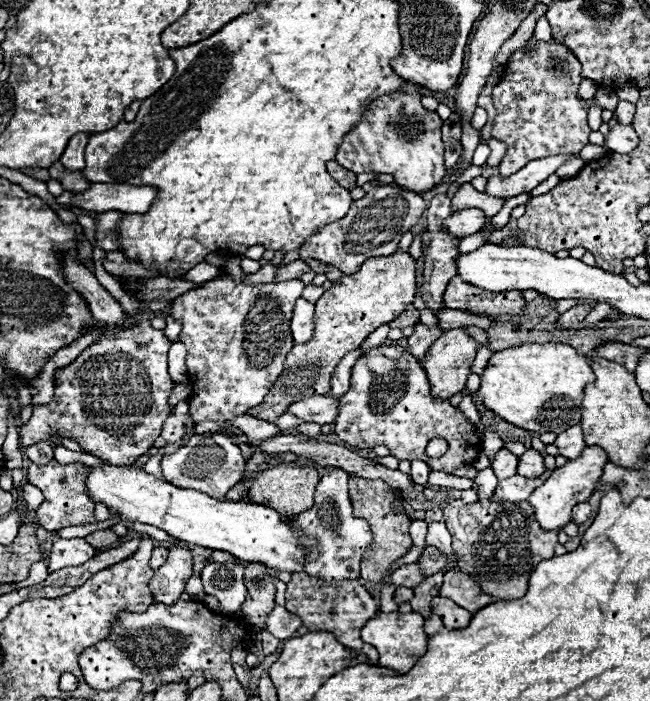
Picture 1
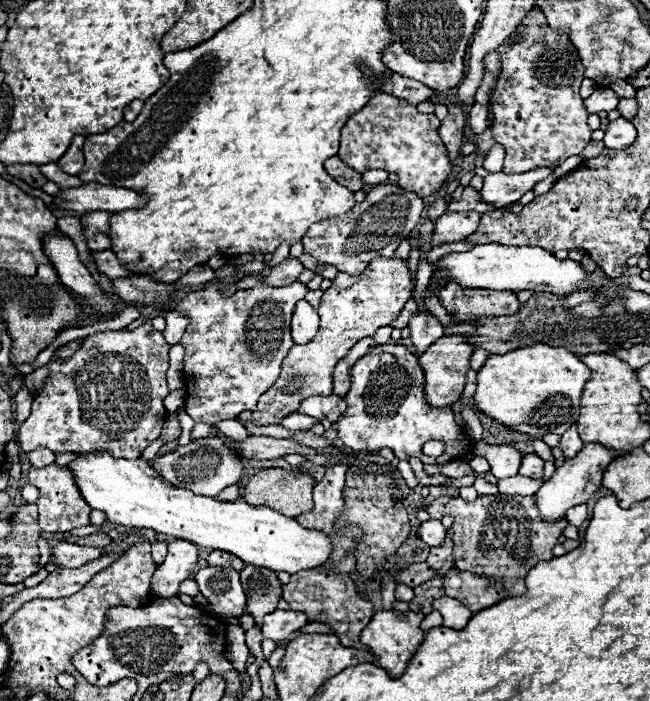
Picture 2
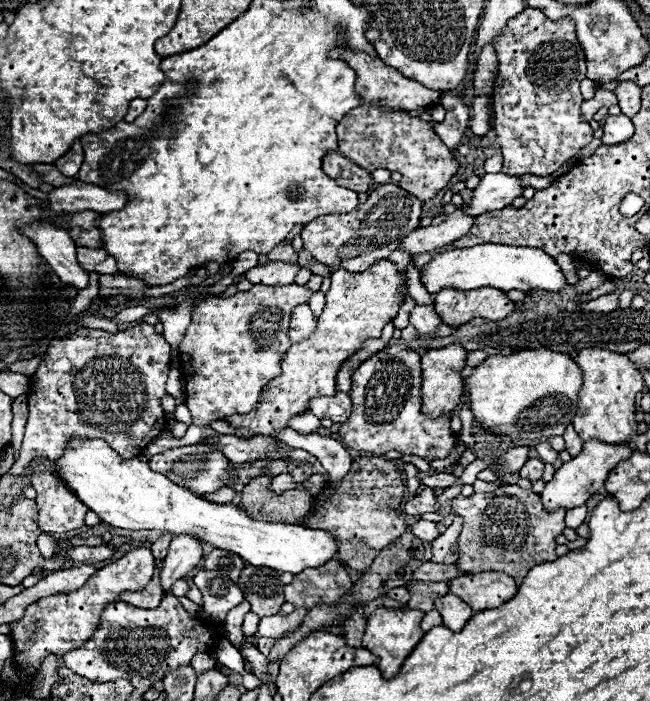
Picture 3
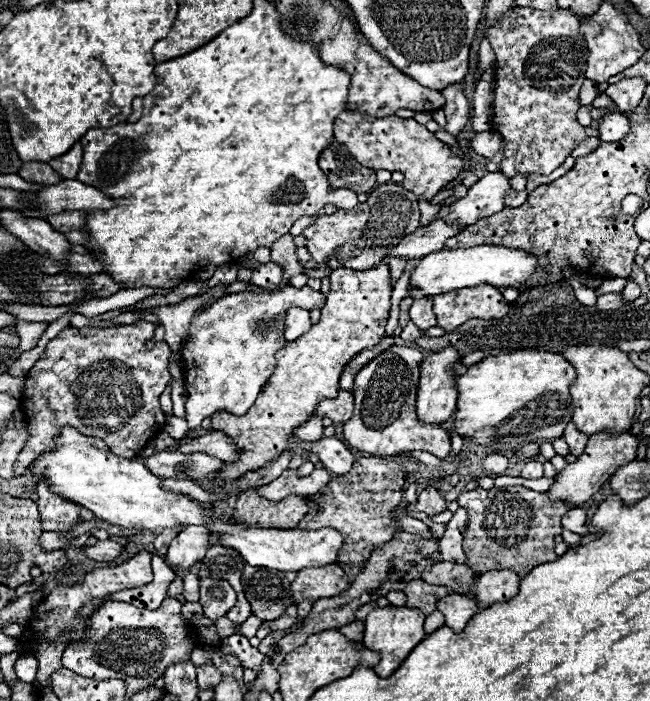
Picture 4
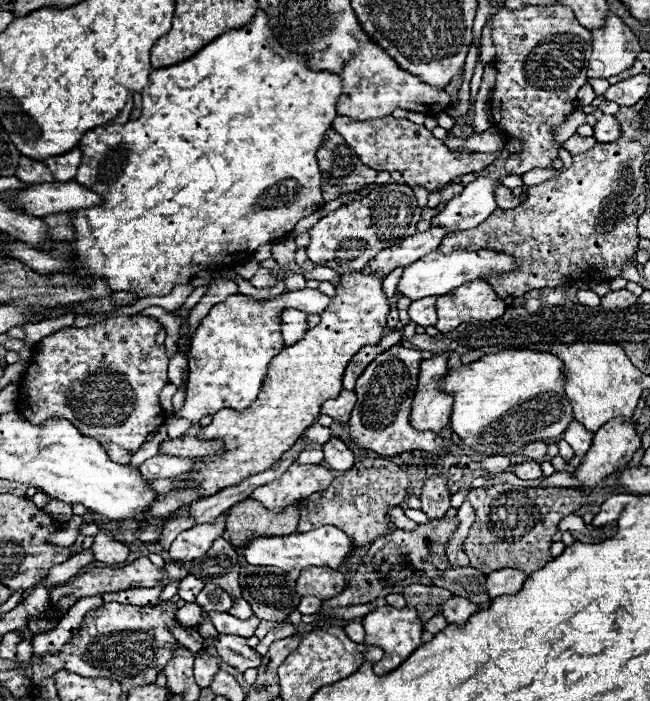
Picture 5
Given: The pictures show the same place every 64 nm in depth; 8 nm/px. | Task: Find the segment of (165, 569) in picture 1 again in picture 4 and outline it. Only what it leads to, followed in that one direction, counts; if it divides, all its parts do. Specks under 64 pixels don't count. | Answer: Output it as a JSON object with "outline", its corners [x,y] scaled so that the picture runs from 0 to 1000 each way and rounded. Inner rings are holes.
{"outline":[[[289,750],[286,756],[280,756],[265,770],[265,776],[258,782],[258,790],[255,790],[258,793],[258,807],[268,816],[283,816],[295,805],[308,802],[308,796],[314,796],[317,782],[323,776],[320,765],[323,765],[323,759],[311,750]]]}

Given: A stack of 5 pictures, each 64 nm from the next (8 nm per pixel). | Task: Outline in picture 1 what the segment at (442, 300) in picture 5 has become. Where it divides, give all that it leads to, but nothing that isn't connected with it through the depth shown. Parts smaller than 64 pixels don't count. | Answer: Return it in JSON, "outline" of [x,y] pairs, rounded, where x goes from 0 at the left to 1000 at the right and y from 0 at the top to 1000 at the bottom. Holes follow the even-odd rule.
{"outline":[[[698,394],[686,411],[683,434],[686,439],[720,442],[738,451],[766,451],[766,448],[794,451],[806,445],[809,428],[803,425],[800,414],[757,419],[732,408],[720,408],[720,402],[711,402],[708,394]]]}

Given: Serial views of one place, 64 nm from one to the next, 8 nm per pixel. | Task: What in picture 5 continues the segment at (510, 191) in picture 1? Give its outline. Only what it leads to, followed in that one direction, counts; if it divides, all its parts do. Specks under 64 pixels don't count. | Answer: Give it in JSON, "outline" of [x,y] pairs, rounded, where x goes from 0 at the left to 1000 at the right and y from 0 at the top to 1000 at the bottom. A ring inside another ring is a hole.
{"outline":[[[738,251],[735,257],[714,265],[708,280],[698,280],[686,297],[665,311],[665,322],[683,322],[689,331],[732,325],[745,311],[751,311],[763,297],[760,271],[772,260],[757,251]]]}

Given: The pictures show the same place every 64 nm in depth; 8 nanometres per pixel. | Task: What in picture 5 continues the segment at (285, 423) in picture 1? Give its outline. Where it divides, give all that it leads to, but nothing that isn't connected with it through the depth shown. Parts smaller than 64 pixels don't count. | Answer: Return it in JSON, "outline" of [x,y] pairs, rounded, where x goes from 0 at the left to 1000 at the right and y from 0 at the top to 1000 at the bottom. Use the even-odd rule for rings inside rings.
{"outline":[[[483,602],[480,608],[474,608],[474,611],[468,613],[468,622],[471,622],[477,631],[483,631],[483,633],[498,633],[498,631],[505,631],[505,625],[511,625],[511,622],[508,622],[508,611],[492,608],[489,602]]]}

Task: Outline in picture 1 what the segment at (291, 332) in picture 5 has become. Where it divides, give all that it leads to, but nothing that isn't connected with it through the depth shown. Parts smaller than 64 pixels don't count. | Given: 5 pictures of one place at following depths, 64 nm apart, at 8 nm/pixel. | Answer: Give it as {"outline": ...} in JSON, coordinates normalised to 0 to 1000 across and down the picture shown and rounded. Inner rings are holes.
{"outline":[[[458,425],[452,445],[449,445],[449,479],[455,491],[471,491],[480,482],[480,465],[483,465],[483,434]]]}

